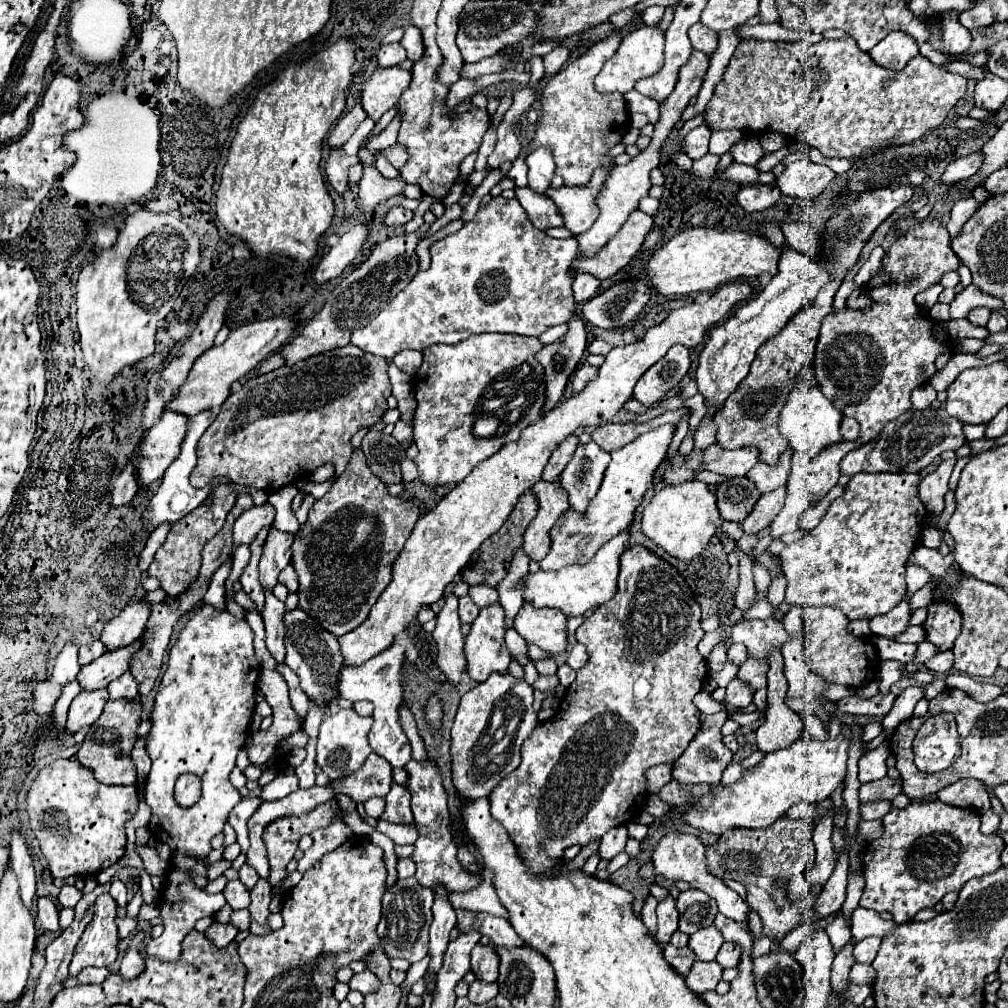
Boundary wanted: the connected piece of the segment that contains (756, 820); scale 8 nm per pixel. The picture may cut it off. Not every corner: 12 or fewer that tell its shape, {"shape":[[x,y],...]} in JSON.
{"shape":[[863,725],[799,737],[683,821],[721,835],[769,827],[801,801],[821,803],[847,775]]}

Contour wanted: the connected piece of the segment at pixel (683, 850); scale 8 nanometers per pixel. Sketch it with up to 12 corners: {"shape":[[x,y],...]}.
{"shape":[[669,831],[653,849],[657,875],[709,893],[747,921],[747,903],[707,871],[697,835]]}

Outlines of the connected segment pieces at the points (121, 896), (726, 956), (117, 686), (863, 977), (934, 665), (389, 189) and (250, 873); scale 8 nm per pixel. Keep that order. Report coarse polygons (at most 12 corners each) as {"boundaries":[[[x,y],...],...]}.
{"boundaries":[[[119,879],[111,881],[109,895],[119,907],[127,905],[127,889]],[[723,943],[717,963],[723,969],[737,967],[741,949],[733,943]],[[123,673],[109,683],[111,699],[135,699],[137,681]],[[855,963],[849,971],[849,983],[873,983],[871,965]],[[952,650],[925,661],[925,667],[936,673],[951,671]],[[365,165],[359,183],[359,209],[375,207],[405,189],[405,179],[385,179]],[[251,865],[239,869],[239,879],[251,889],[259,875]]]}

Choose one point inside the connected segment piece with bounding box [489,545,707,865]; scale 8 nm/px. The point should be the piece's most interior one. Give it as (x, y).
(582, 772)

